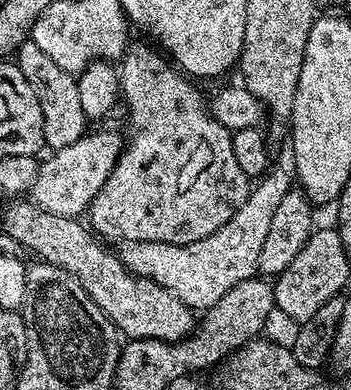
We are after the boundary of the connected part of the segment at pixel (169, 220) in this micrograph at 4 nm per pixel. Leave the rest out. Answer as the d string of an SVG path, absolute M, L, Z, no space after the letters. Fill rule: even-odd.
M129 43L128 49L125 50L118 64L120 96L122 97L122 104L128 107L128 124L132 127L132 133L126 136L126 143L123 145L118 162L114 166L114 170L110 170L110 178L106 178L102 190L98 190L98 194L94 194L94 202L87 210L86 220L91 231L104 242L109 242L108 240L120 240L119 242L124 244L133 244L134 242L170 242L171 244L202 242L202 238L214 234L214 230L226 226L226 222L230 222L230 218L234 218L234 214L239 212L250 191L250 178L246 174L242 174L242 166L238 166L238 161L234 158L232 133L226 126L219 124L206 107L206 96L204 100L203 94L192 85L195 83L177 71L155 47L149 46L147 43L144 44Z

